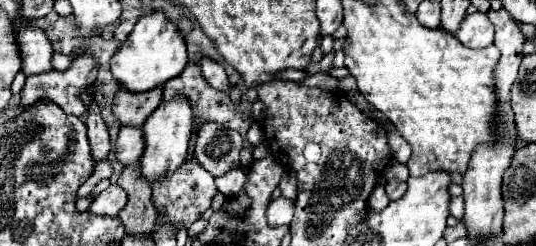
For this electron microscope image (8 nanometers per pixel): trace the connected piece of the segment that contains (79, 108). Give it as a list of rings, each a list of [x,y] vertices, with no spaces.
[[[81,55],[71,61],[65,71],[47,71],[41,75],[29,75],[21,91],[21,103],[35,103],[37,99],[49,97],[69,115],[81,117],[85,113],[83,101],[77,97],[79,91],[87,91],[91,81],[97,77],[99,63],[91,55]]]

